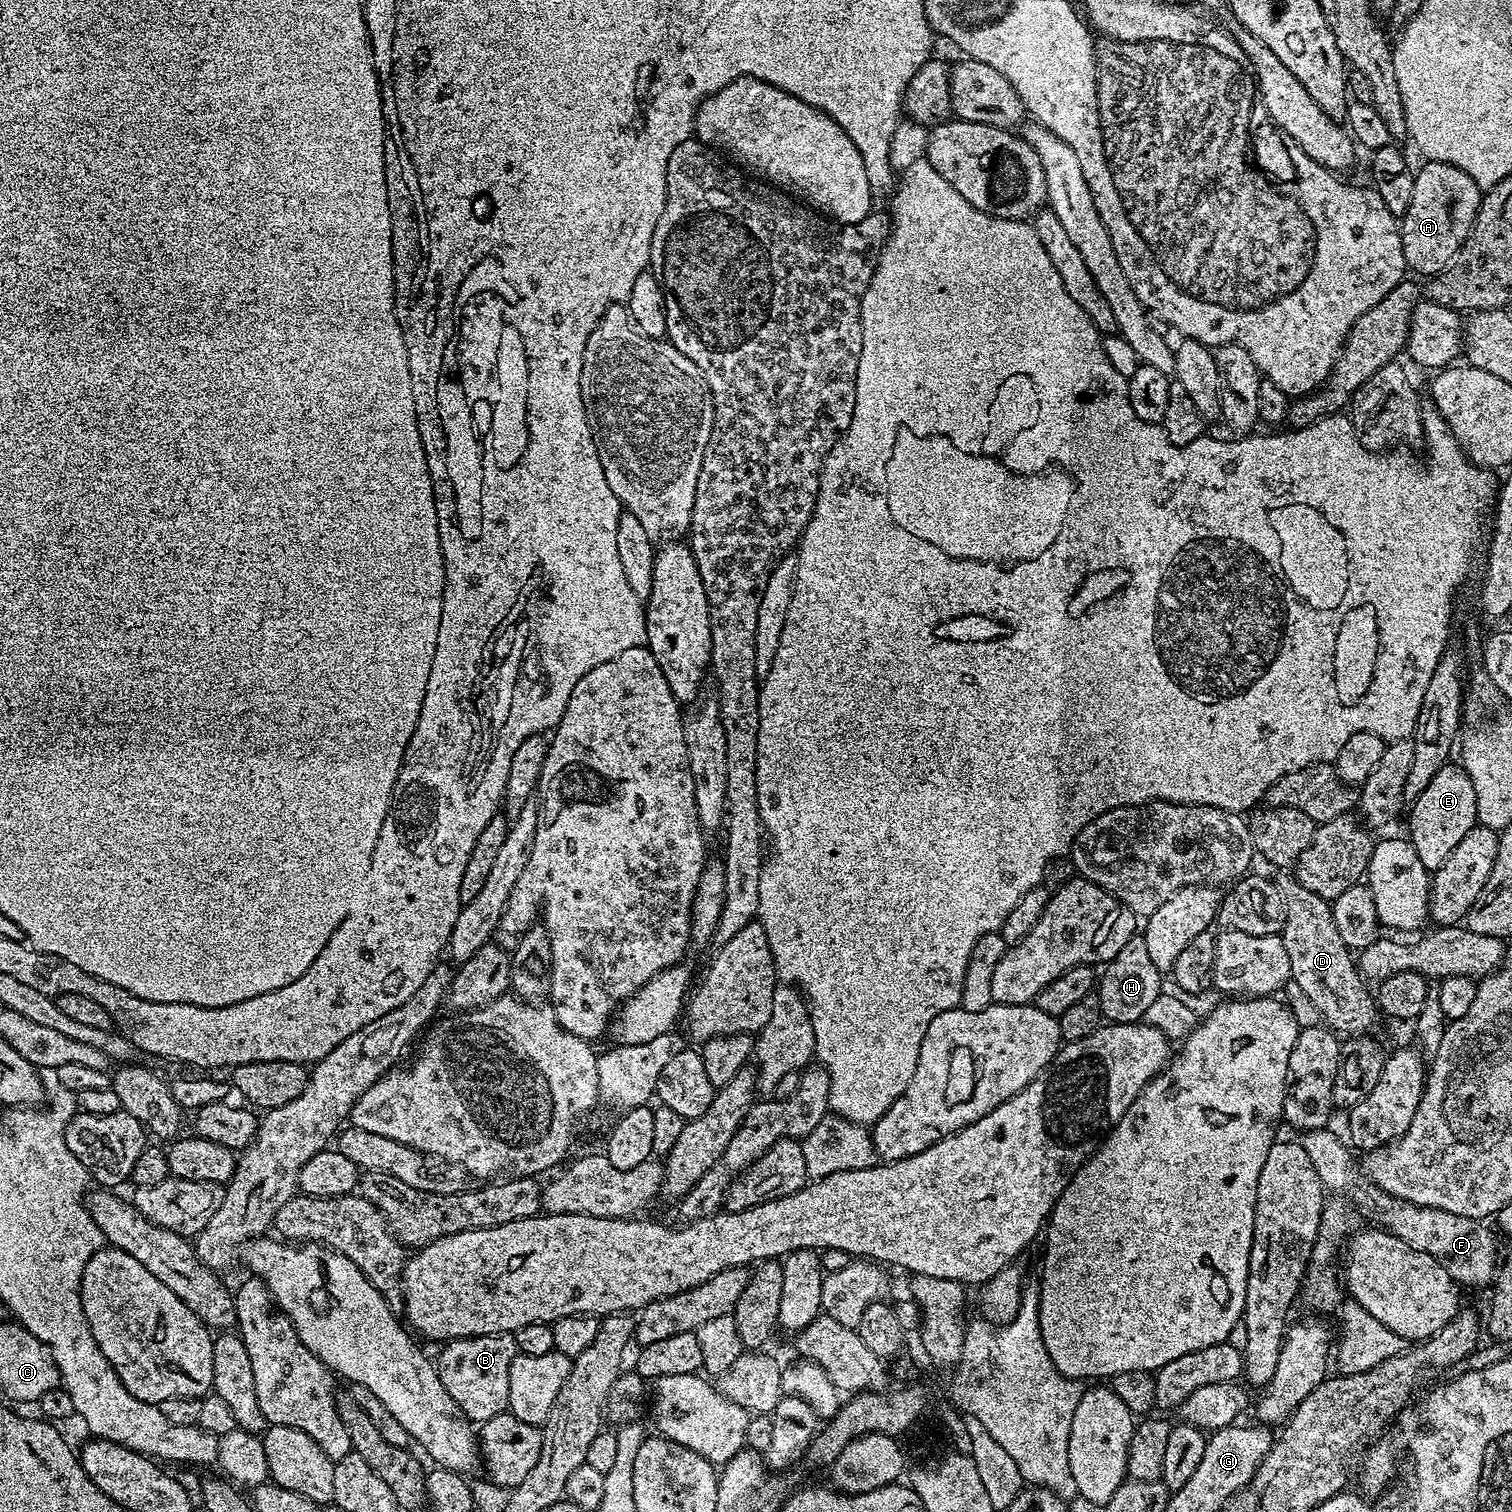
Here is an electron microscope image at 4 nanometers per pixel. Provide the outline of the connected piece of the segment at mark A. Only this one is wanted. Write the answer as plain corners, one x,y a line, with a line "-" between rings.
1437,160
1425,163
1425,168
1415,173
1414,194
1410,197
1410,210
1399,221
1400,241
1404,247
1404,263
1409,269
1421,272
1424,278
1431,278
1458,254
1458,250
1472,232
1472,225
1476,223
1478,206
1482,199
1482,190
1462,170
1458,170
1449,164
1443,164

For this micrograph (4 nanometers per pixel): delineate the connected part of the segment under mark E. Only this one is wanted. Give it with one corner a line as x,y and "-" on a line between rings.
1449,762
1430,778
1430,786
1418,794
1416,800
1411,801
1412,813
1408,816
1407,839
1414,846
1422,866
1435,870
1443,866
1446,858
1466,838
1466,834
1476,824
1476,799
1474,786
1468,777
1468,772
1456,762

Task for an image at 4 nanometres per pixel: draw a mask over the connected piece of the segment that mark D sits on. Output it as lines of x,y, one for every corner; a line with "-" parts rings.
1292,878
1283,881
1282,891
1288,906
1282,939
1286,946
1286,958
1290,958
1291,983
1296,984
1298,990
1310,998
1310,1002
1314,1002
1321,1019
1333,1032
1363,1033
1378,1017
1377,1001
1371,991
1368,993
1364,989
1366,984
1357,961
1338,935
1331,903
1306,890
1306,886

